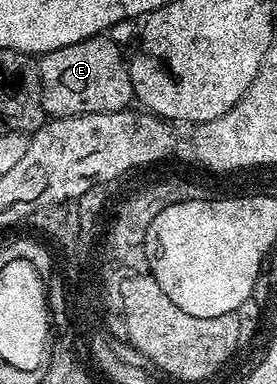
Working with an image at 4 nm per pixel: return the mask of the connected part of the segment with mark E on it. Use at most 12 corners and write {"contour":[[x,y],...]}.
{"contour":[[103,34],[37,61],[47,117],[129,109],[120,45]]}

